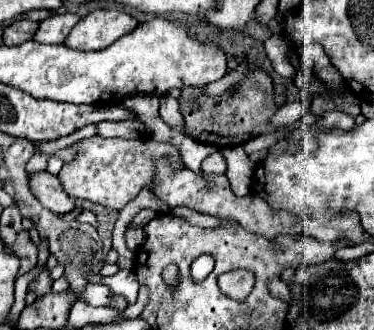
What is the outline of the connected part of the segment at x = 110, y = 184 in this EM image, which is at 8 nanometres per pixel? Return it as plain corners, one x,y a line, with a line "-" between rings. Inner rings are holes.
93,135
89,139
81,139
69,145
69,149
75,151
75,157
73,161
65,163
57,175
63,191
71,197
87,199
113,211
121,211
129,201
133,201
139,195
143,187
147,187
151,193
155,191
157,159
167,159
173,169
183,167
179,149
175,149
171,143
155,141
149,135
141,135
137,139
123,139
123,137
105,139

